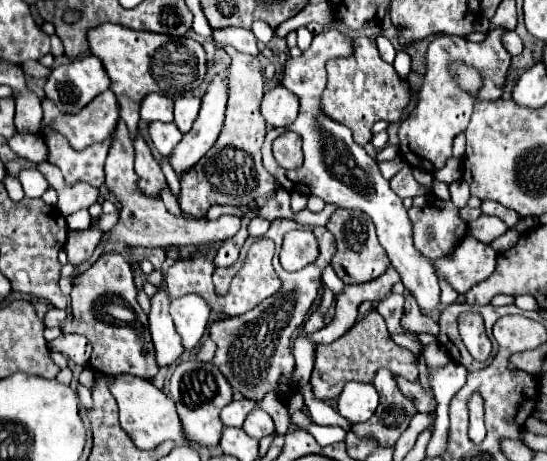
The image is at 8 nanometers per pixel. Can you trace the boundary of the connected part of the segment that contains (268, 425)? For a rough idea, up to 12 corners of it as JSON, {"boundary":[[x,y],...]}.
{"boundary":[[259,407],[247,415],[243,431],[253,439],[273,433],[275,425]]}

